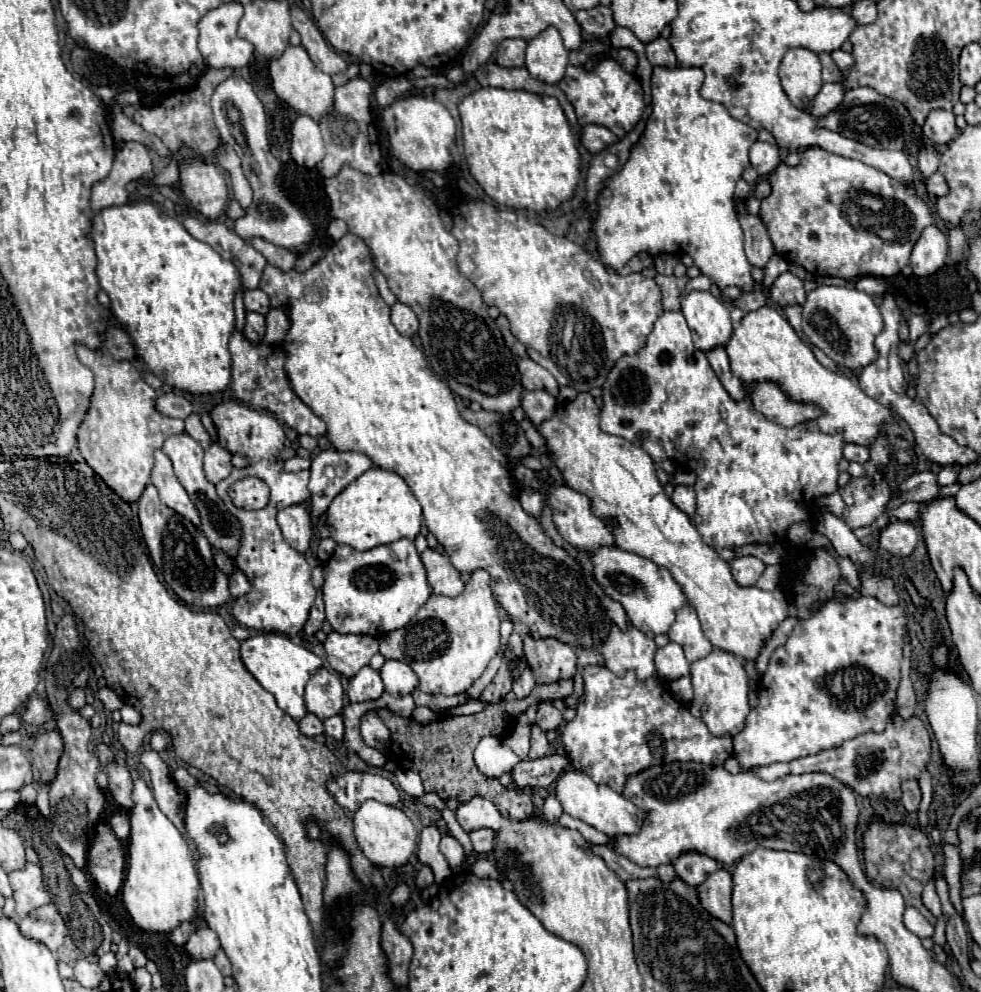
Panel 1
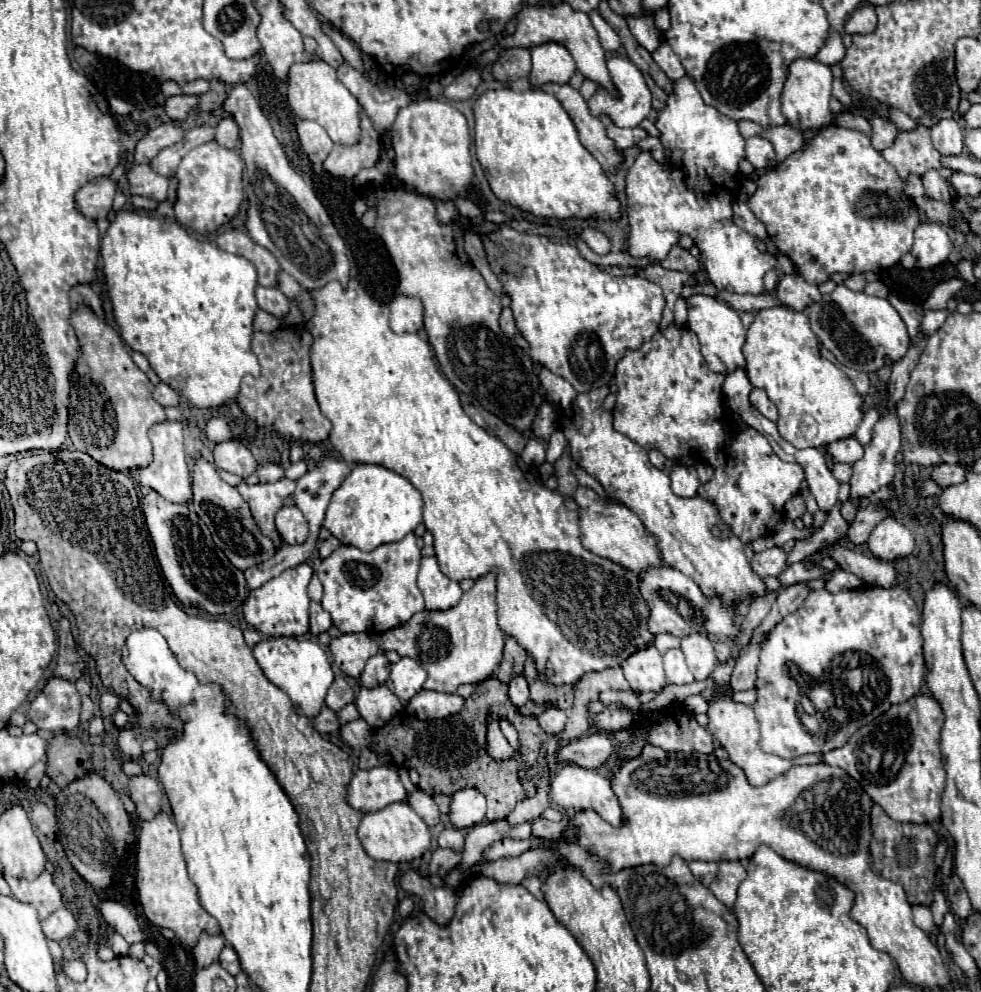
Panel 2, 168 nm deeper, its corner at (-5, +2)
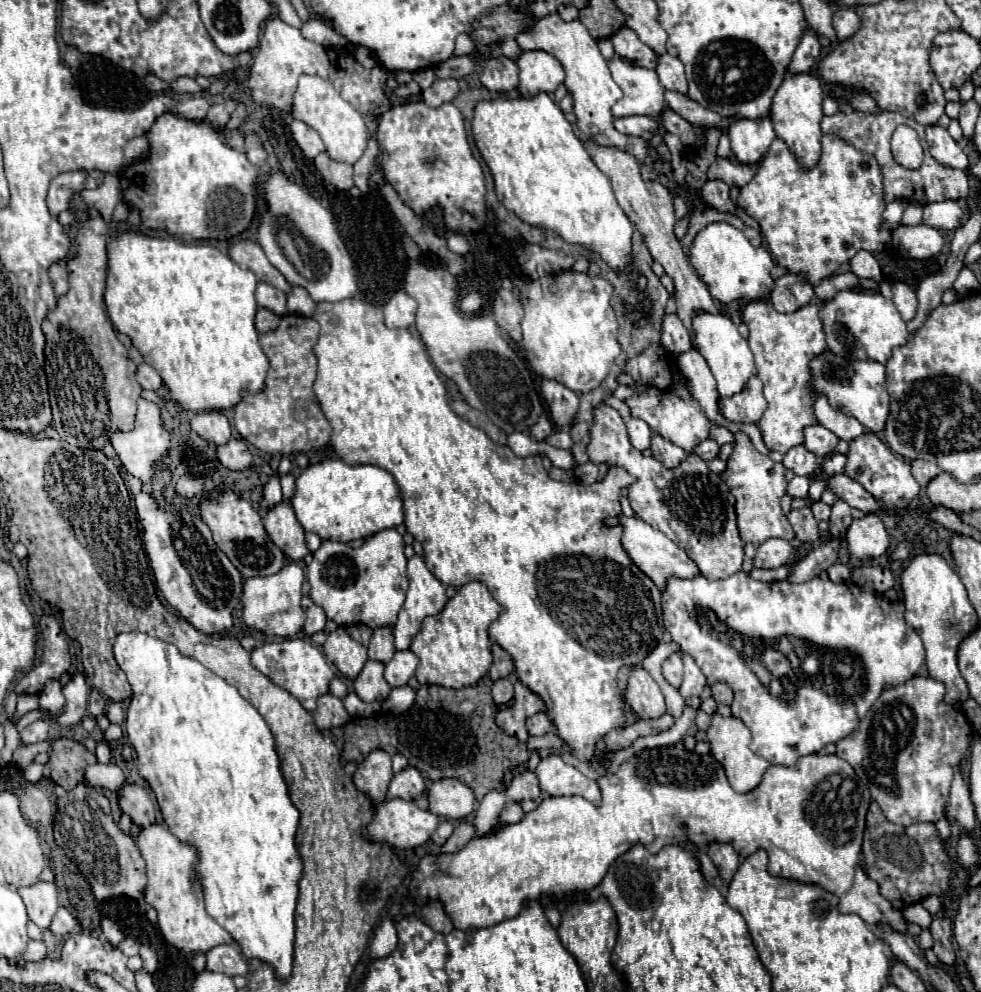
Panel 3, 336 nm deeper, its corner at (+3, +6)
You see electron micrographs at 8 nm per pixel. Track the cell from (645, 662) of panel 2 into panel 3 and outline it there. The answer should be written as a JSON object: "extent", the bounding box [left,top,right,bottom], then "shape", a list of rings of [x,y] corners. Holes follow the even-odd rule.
{"extent":[626,667,666,719],"shape":[[[642,667],[630,671],[626,687],[626,703],[638,715],[638,719],[654,719],[666,713],[666,703],[660,687]]]}

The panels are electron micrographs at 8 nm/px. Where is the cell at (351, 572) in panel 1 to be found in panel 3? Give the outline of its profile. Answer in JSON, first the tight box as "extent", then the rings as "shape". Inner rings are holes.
{"extent":[306,529,408,629],"shape":[[[396,529],[378,531],[360,547],[322,541],[312,557],[314,559],[306,569],[306,579],[312,585],[310,597],[326,611],[328,619],[336,625],[362,623],[372,629],[396,623],[396,615],[404,605],[408,589],[404,539]]]}

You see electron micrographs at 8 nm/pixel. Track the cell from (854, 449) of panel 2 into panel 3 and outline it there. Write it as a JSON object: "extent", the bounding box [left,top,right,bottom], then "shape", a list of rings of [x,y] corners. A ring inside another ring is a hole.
{"extent":[804,423,838,459],"shape":[[[818,423],[804,427],[804,447],[814,453],[818,459],[822,459],[826,453],[830,453],[836,447],[838,439],[832,435],[826,427],[820,427]]]}

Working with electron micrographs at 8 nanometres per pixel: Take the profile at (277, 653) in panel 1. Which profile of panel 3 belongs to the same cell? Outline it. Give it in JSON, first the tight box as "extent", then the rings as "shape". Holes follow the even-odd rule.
{"extent":[252,639,334,711],"shape":[[[286,639],[280,643],[266,643],[252,651],[252,665],[264,673],[274,685],[292,693],[306,711],[316,709],[316,699],[330,691],[334,671],[326,663],[326,657],[304,639]]]}

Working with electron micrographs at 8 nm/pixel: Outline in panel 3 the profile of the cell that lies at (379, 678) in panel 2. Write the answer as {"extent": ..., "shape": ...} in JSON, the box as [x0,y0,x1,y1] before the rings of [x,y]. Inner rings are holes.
{"extent":[368,627,396,663],"shape":[[[376,627],[370,637],[368,657],[382,661],[382,663],[388,663],[388,659],[392,659],[394,653],[396,653],[396,649],[394,649],[392,627]]]}

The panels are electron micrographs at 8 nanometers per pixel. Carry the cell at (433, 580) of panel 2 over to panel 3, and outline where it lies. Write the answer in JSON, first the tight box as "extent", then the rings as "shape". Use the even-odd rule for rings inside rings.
{"extent":[394,555,448,649],"shape":[[[414,555],[408,561],[408,593],[406,601],[398,613],[396,625],[394,625],[394,637],[396,637],[396,649],[408,649],[412,639],[422,627],[422,621],[428,615],[438,615],[448,597],[446,587],[428,571],[424,565],[424,559]]]}

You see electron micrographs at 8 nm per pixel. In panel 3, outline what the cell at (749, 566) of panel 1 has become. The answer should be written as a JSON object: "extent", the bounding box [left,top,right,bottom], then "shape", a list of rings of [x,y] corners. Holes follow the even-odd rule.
{"extent":[754,539,792,569],"shape":[[[768,539],[758,547],[758,553],[754,557],[754,567],[762,569],[776,569],[784,563],[788,563],[792,555],[792,545],[784,539]]]}

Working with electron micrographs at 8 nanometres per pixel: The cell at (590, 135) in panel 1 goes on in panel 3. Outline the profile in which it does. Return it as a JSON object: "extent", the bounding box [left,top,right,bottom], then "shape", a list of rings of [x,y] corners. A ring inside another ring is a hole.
{"extent":[614,115,660,139],"shape":[[[634,115],[634,117],[616,119],[614,127],[626,135],[640,135],[644,139],[652,139],[654,133],[660,129],[660,123],[648,115]]]}

